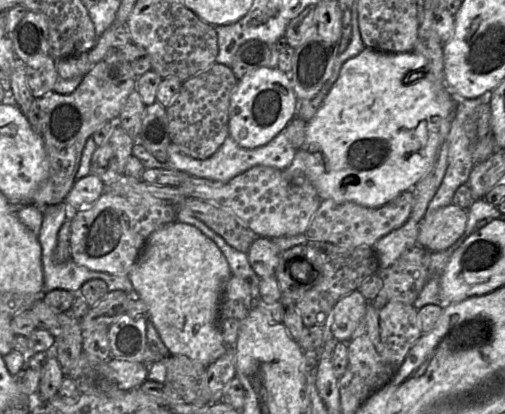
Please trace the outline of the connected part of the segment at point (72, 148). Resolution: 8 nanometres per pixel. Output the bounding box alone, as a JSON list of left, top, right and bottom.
[31,50,137,209]

